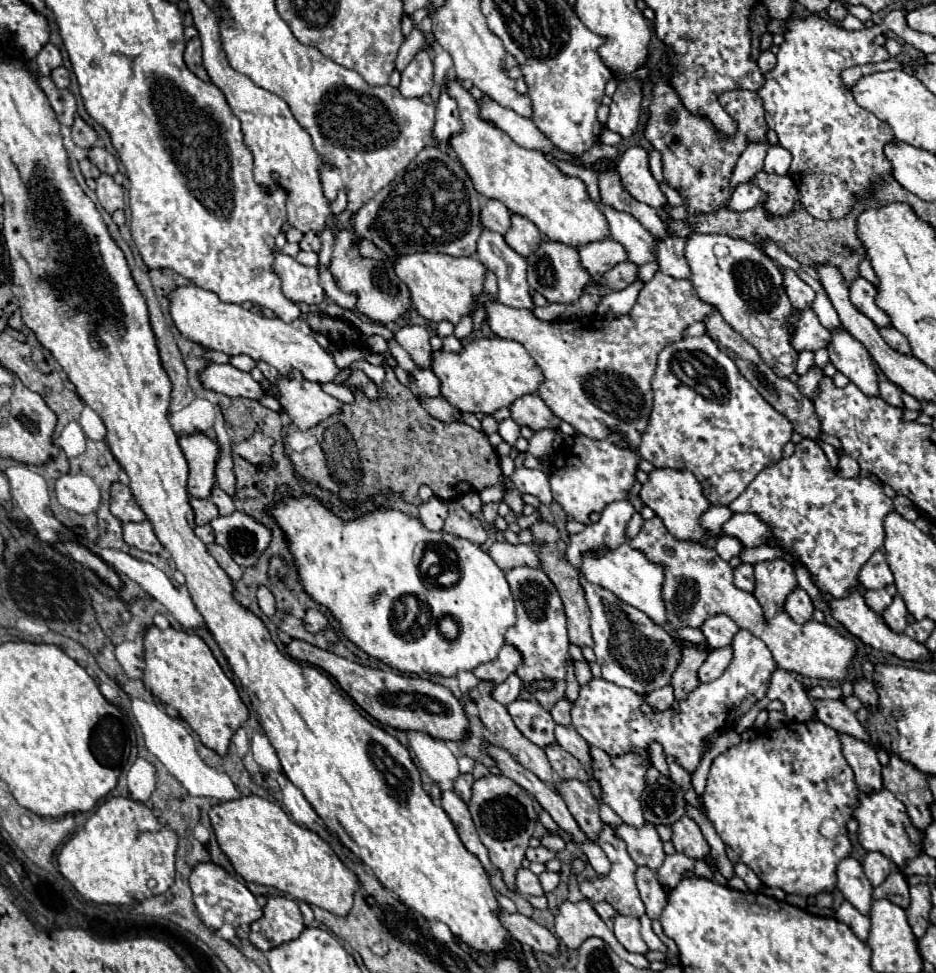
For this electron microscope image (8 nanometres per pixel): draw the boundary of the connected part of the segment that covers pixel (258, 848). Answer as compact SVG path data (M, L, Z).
M247 795L215 805L209 817L223 853L245 881L275 887L297 901L317 905L337 917L349 915L353 895L361 887L357 875L345 867L325 839L291 821L281 805Z

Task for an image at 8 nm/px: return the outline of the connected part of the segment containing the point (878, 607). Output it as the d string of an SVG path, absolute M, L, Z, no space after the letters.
M887 585L887 587L877 589L877 591L865 591L865 599L867 599L869 607L873 607L877 613L881 613L891 603L895 593L897 593L895 585Z

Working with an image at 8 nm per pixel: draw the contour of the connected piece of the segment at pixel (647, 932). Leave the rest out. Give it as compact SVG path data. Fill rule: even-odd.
M644 914L639 918L641 924L641 935L645 940L648 951L660 951L665 952L667 947L665 947L664 943L655 935L652 929L652 920Z

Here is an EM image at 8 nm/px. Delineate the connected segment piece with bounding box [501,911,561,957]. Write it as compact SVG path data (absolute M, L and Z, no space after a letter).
M501 913L501 921L505 925L505 929L515 937L519 939L521 943L529 945L533 951L541 951L541 953L547 953L547 955L561 955L561 943L557 941L557 937L547 931L545 927L537 925L533 919L521 915L521 913L515 913L515 915L509 915L509 913Z

